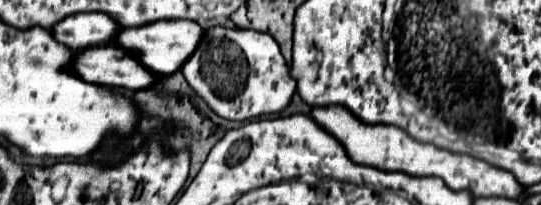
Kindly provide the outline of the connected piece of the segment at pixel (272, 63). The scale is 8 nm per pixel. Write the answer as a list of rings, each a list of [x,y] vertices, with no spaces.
[[[223,26],[207,30],[205,40],[201,40],[197,52],[183,64],[181,72],[217,116],[235,122],[279,114],[291,104],[297,92],[279,44],[273,36],[257,30],[227,30]]]

